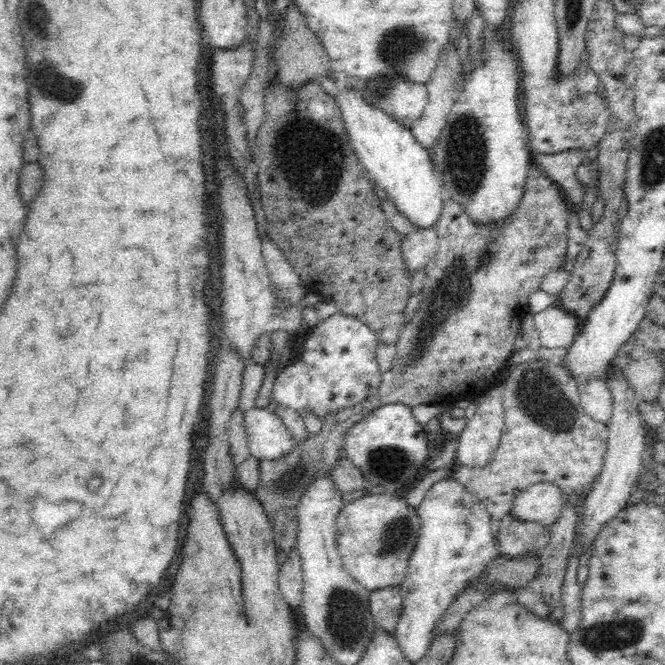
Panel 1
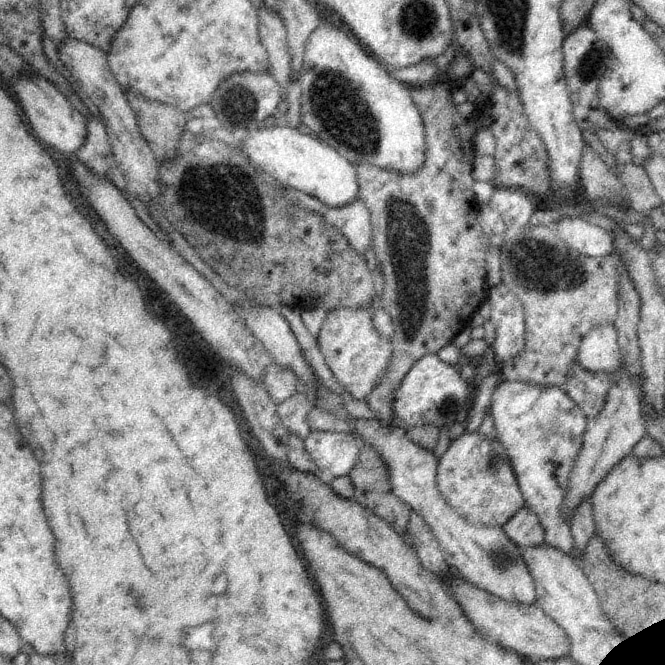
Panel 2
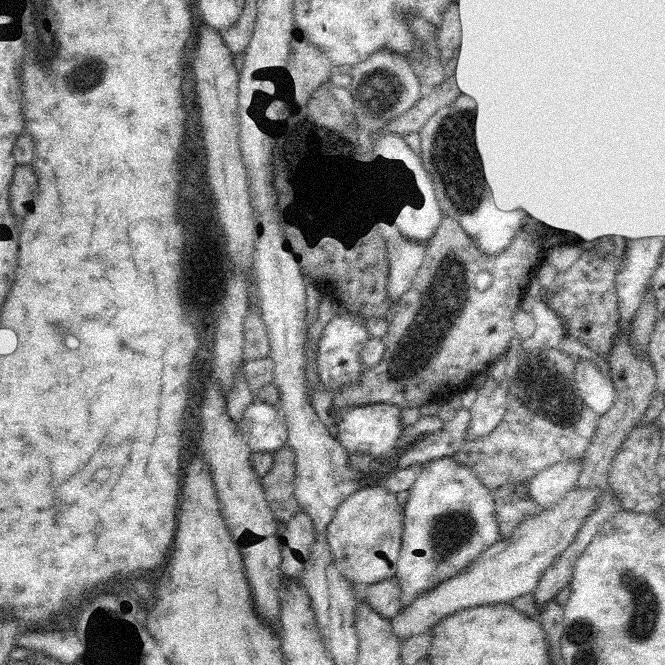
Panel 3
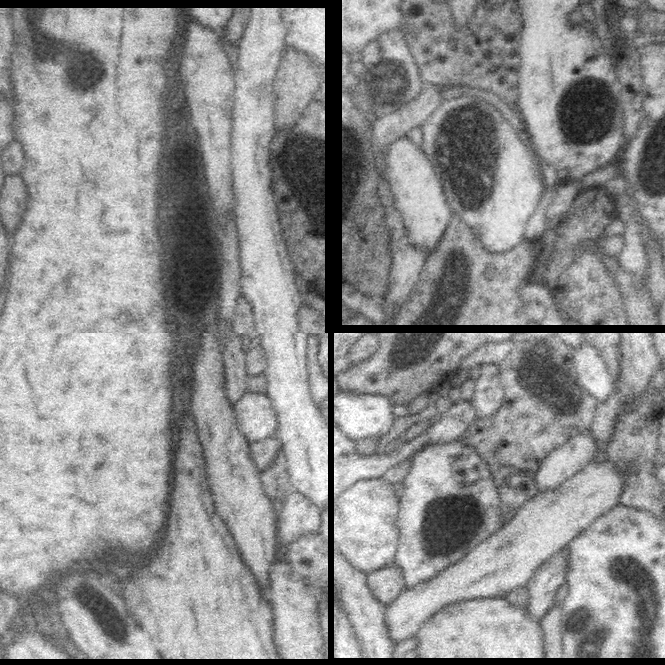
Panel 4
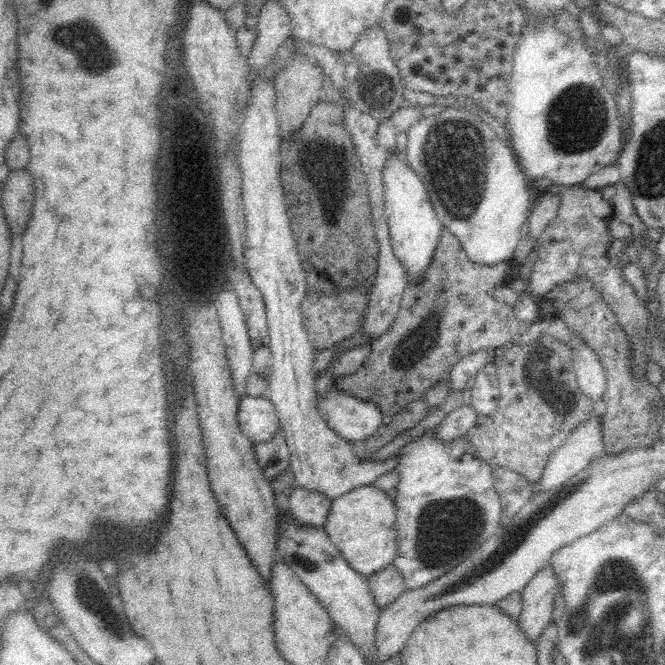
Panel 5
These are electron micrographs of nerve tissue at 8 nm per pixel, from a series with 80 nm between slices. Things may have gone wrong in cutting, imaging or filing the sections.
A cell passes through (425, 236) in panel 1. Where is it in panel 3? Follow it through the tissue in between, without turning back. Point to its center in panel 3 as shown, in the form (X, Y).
(405, 257)

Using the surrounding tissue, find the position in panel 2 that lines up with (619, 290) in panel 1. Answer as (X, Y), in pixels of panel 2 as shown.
(547, 138)

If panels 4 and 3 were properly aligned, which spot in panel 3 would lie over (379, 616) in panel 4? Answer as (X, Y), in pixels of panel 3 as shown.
(378, 624)

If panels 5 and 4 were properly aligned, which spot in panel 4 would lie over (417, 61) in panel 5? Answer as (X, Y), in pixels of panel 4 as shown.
(426, 53)

